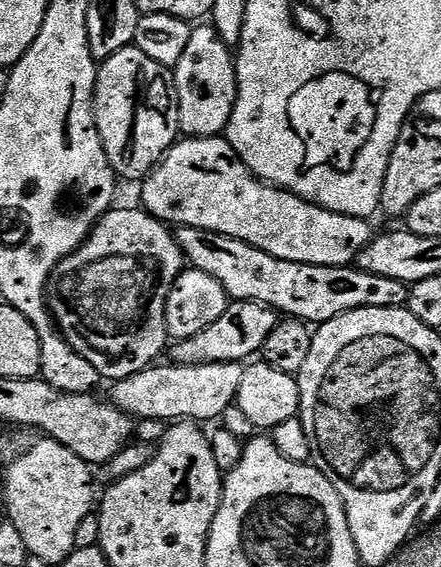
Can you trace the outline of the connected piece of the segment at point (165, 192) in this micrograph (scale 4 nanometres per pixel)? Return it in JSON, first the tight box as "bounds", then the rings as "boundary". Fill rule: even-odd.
{"bounds":[142,137,373,267],"boundary":[[[183,137],[158,167],[142,180],[142,210],[176,228],[192,227],[245,241],[281,261],[322,267],[346,267],[371,244],[373,230],[365,219],[333,213],[297,197],[292,191],[255,178],[226,138]]]}

